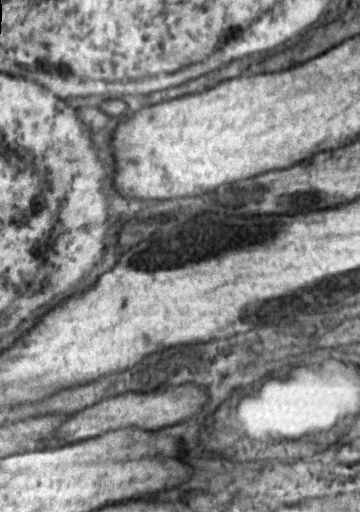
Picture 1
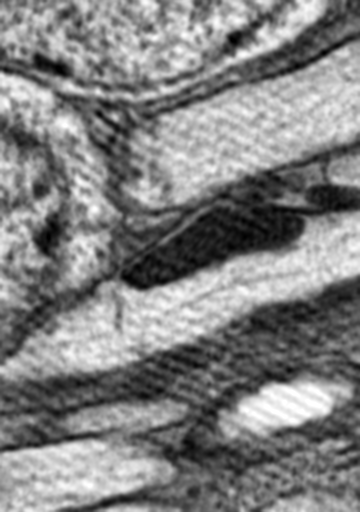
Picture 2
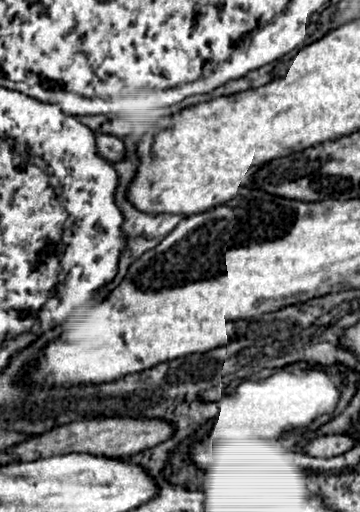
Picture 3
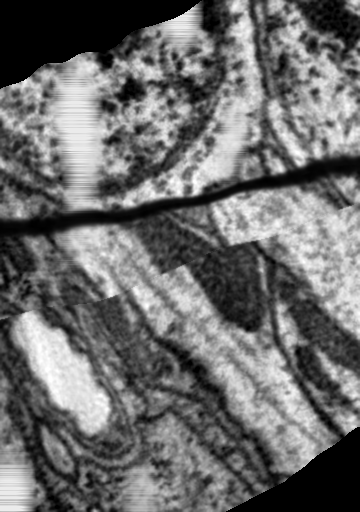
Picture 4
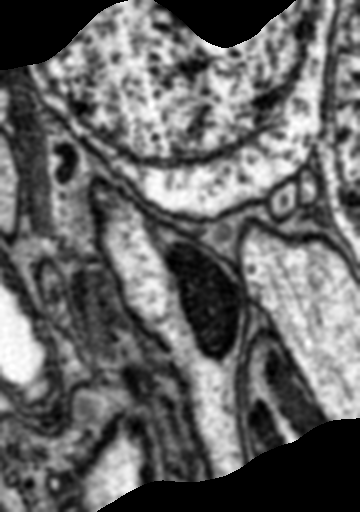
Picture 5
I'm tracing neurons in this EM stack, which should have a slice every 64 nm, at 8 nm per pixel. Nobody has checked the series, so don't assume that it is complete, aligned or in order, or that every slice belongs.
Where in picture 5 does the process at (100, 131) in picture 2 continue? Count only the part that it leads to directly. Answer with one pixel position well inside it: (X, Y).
(281, 202)

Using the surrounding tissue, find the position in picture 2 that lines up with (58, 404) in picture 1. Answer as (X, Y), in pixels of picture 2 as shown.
(56, 400)

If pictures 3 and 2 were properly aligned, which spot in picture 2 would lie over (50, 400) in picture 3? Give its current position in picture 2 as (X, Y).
(57, 384)

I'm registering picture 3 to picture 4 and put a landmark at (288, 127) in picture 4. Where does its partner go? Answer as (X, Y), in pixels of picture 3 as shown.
(90, 101)

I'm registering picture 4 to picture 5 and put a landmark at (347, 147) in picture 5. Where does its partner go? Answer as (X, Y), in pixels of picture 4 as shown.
(302, 121)

